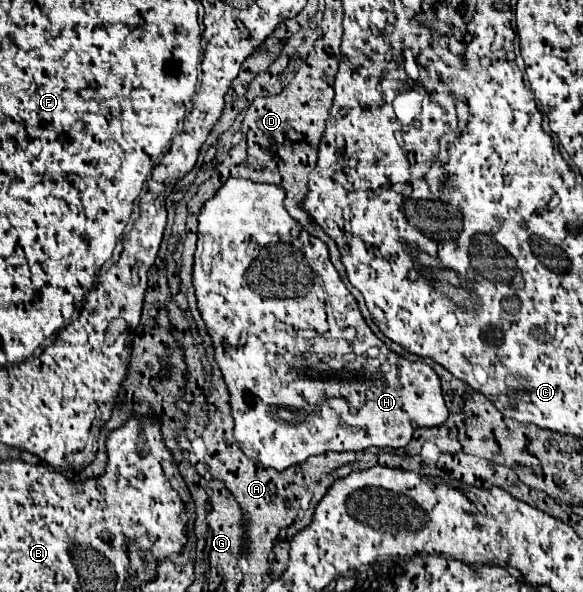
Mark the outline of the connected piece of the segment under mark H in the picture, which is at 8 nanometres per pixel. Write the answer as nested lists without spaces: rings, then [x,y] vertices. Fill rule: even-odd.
[[[229,178],[211,200],[207,200],[199,212],[199,226],[197,226],[197,250],[193,258],[193,288],[197,296],[197,308],[201,312],[201,318],[207,326],[207,332],[213,342],[215,350],[215,362],[223,374],[223,380],[229,390],[229,406],[231,406],[231,416],[235,420],[233,428],[233,438],[241,446],[247,458],[253,458],[261,462],[263,466],[271,466],[275,470],[285,470],[293,464],[305,462],[313,454],[323,454],[323,452],[345,452],[345,451],[362,451],[369,446],[377,448],[405,448],[419,426],[439,426],[447,420],[449,412],[443,402],[441,394],[441,382],[439,376],[427,366],[425,362],[409,362],[395,352],[391,352],[365,324],[359,306],[351,292],[345,288],[341,282],[337,270],[333,268],[329,260],[327,246],[319,240],[313,238],[309,232],[301,228],[297,220],[289,216],[289,212],[283,206],[285,200],[285,190],[275,184],[259,184],[243,178]],[[345,332],[355,334],[351,342],[345,340]],[[291,364],[293,364],[293,376],[295,376],[295,364],[301,368],[297,370],[297,376],[301,376],[297,382],[289,380],[291,376]],[[345,386],[353,388],[353,400],[345,400]]]

